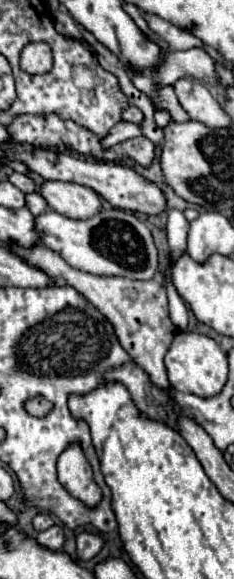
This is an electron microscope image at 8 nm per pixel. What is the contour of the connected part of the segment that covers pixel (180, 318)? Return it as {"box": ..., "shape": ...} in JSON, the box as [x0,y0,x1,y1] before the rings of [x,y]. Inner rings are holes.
{"box":[165,283,187,331],"shape":[[[165,283],[165,285],[167,285],[171,321],[173,321],[181,331],[185,331],[185,329],[187,329],[187,307],[185,307],[183,299],[177,295],[177,291],[173,289],[173,285],[171,285],[171,283]]]}

